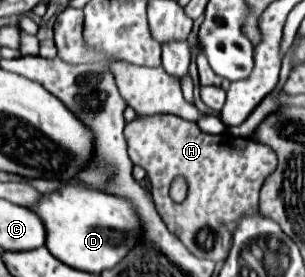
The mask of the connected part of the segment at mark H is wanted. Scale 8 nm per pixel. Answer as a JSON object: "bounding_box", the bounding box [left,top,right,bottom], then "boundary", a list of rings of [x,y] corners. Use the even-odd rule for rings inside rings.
{"bounding_box":[124,115,276,261],"boundary":[[[176,115],[136,117],[134,121],[126,123],[124,135],[128,141],[130,159],[134,165],[140,165],[150,179],[150,193],[154,197],[156,211],[160,213],[168,231],[176,235],[192,255],[210,261],[224,261],[232,247],[232,233],[236,231],[240,217],[246,213],[258,213],[258,193],[264,179],[272,173],[272,169],[276,169],[276,153],[272,153],[268,145],[260,145],[252,139],[232,137],[228,131],[220,135],[204,133],[196,123],[180,119]],[[176,177],[184,177],[188,183],[188,195],[182,203],[174,203],[168,195],[170,183]]]}

